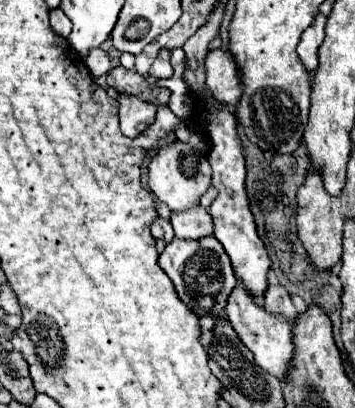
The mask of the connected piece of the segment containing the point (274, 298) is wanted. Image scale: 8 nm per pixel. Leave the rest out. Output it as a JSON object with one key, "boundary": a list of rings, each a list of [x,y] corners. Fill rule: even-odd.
{"boundary":[[[271,282],[271,284],[269,284],[267,292],[263,294],[263,306],[265,306],[269,312],[279,312],[279,314],[287,316],[289,320],[295,320],[295,318],[297,318],[293,300],[291,300],[287,288],[281,286],[279,282]]]}

